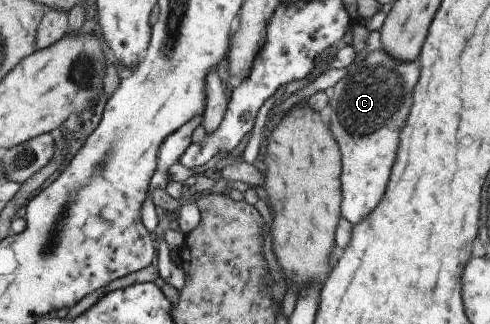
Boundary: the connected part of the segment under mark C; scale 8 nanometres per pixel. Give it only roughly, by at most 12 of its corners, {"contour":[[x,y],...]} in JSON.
{"contour":[[381,47],[328,90],[340,216],[383,196],[421,68]]}

